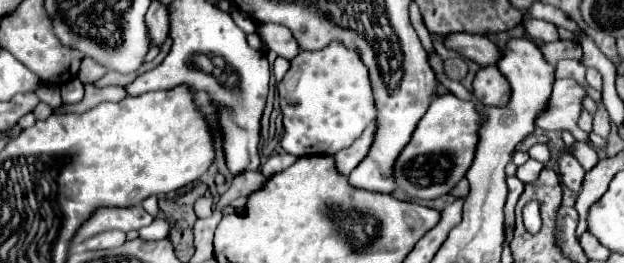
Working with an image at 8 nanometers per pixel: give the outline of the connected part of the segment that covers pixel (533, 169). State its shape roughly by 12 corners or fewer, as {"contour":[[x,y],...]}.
{"contour":[[529,158],[517,168],[517,178],[529,184],[535,182],[543,164]]}

